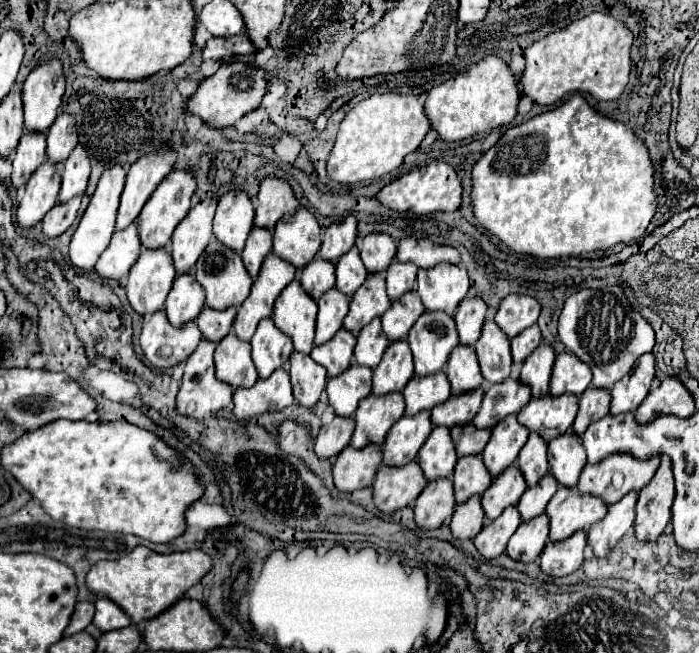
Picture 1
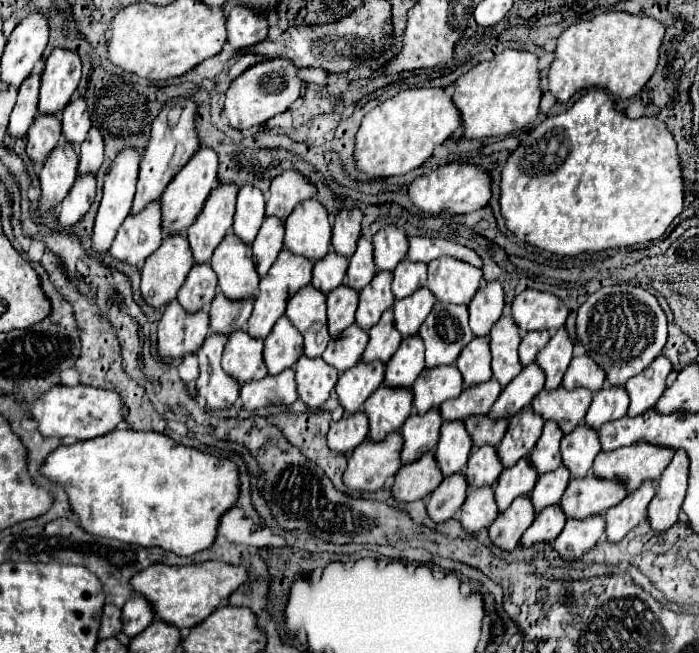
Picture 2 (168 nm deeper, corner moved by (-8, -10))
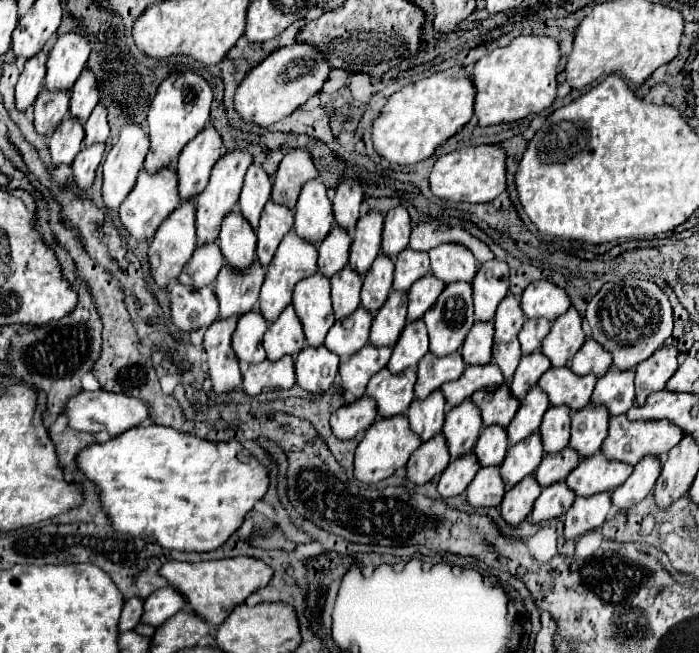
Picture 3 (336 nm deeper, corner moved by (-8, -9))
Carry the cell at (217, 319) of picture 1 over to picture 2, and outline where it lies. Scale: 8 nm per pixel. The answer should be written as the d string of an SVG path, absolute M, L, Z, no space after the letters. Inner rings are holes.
M221 293L211 303L211 333L231 335L233 331L245 331L247 321L253 311L253 299L247 301L229 301Z

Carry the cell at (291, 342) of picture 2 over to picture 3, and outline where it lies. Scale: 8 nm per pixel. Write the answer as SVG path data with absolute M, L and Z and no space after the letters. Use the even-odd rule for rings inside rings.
M289 304L281 312L281 316L269 326L263 336L263 346L269 360L279 360L285 354L297 356L301 352L301 348L305 346L305 334L293 304Z

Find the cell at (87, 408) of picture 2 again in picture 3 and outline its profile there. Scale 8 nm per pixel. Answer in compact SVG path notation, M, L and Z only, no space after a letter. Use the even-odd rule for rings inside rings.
M97 390L97 392L81 392L75 398L67 402L65 414L69 418L69 426L79 432L109 432L111 436L123 434L129 428L139 426L149 418L149 404L139 402L139 398L127 396L127 394L115 394L107 390Z

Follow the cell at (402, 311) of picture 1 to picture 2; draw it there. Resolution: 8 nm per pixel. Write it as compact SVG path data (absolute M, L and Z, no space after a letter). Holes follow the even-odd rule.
M421 287L417 295L409 295L409 299L401 299L395 303L393 307L395 327L403 339L417 335L421 323L427 319L433 305L435 305L435 297L427 287Z

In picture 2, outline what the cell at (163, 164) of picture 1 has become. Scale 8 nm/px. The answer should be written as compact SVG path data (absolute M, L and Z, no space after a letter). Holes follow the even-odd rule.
M191 101L185 103L181 117L177 121L177 125L171 129L167 123L167 113L169 107L165 107L159 117L153 121L151 127L151 139L149 139L149 147L143 153L143 161L141 161L141 171L139 171L139 181L137 181L137 193L133 199L133 209L131 215L141 213L141 209L145 209L149 203L157 201L161 197L161 193L165 191L167 183L187 165L187 161L195 155L195 151L199 149L197 143L197 133L195 133L195 125L193 125L193 117L195 117L195 105Z

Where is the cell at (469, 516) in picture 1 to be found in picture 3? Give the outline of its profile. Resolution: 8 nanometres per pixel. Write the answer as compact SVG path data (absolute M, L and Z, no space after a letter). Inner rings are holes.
M487 466L477 472L467 488L467 502L475 508L499 506L505 496L505 482L499 474L499 466Z

